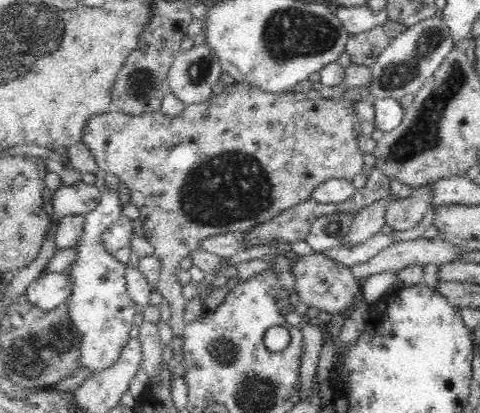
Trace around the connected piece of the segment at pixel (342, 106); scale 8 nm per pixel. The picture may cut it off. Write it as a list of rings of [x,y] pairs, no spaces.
[[[236,81],[222,90],[221,94],[213,95],[210,100],[201,104],[188,105],[187,108],[176,117],[166,117],[162,112],[148,112],[144,115],[128,115],[112,109],[106,114],[88,117],[84,125],[80,144],[84,144],[90,149],[96,164],[99,166],[101,174],[110,172],[118,176],[122,184],[131,191],[131,203],[139,209],[139,220],[143,222],[144,236],[154,248],[153,255],[157,256],[160,261],[160,274],[155,282],[156,292],[160,292],[162,297],[168,301],[172,317],[167,324],[171,327],[175,337],[182,337],[186,330],[187,323],[184,321],[185,305],[187,301],[182,295],[182,285],[176,279],[176,271],[179,269],[180,261],[189,256],[192,252],[201,248],[201,242],[204,238],[226,234],[227,232],[248,232],[254,227],[264,224],[278,216],[282,211],[295,207],[298,203],[311,199],[314,187],[330,179],[346,179],[353,181],[356,176],[368,171],[364,163],[364,151],[358,146],[356,136],[361,131],[360,119],[353,110],[351,104],[353,101],[366,101],[372,97],[369,96],[369,84],[362,88],[347,89],[346,92],[338,94],[334,98],[316,98],[316,100],[300,100],[294,102],[292,91],[285,90],[282,92],[264,92],[257,86],[246,81]]]

